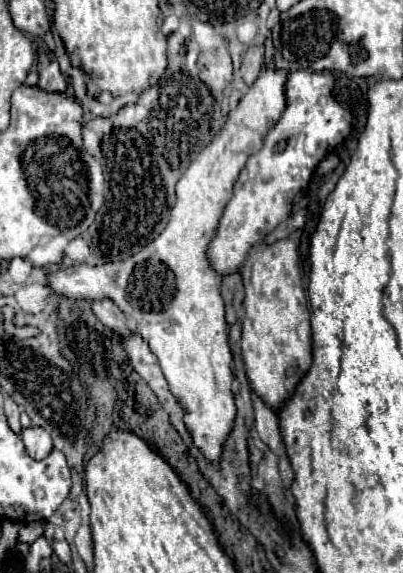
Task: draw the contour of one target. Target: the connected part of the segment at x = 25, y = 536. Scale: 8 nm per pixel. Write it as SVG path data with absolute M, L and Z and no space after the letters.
M38 520L38 522L28 522L20 528L20 534L18 534L18 542L28 542L32 544L36 538L40 538L44 534L44 522Z

